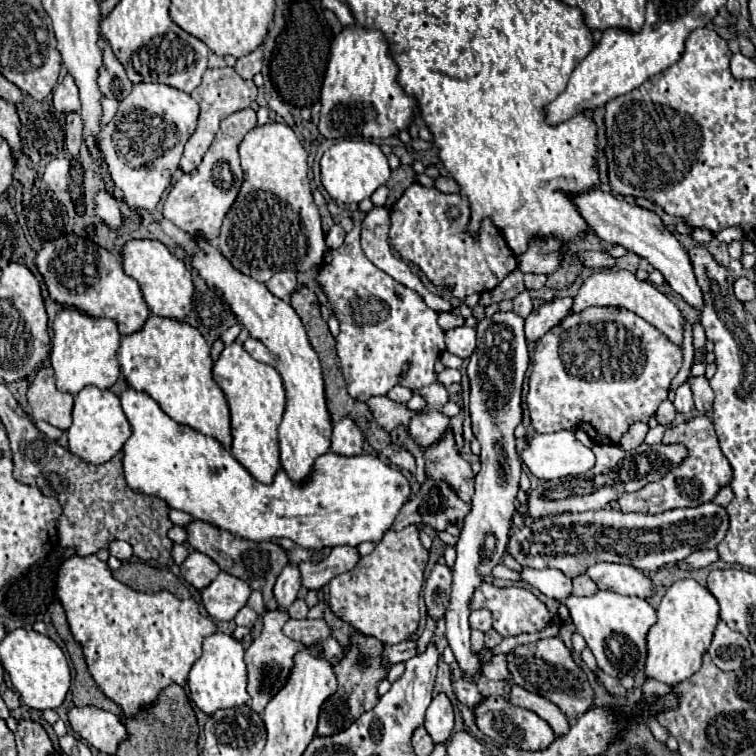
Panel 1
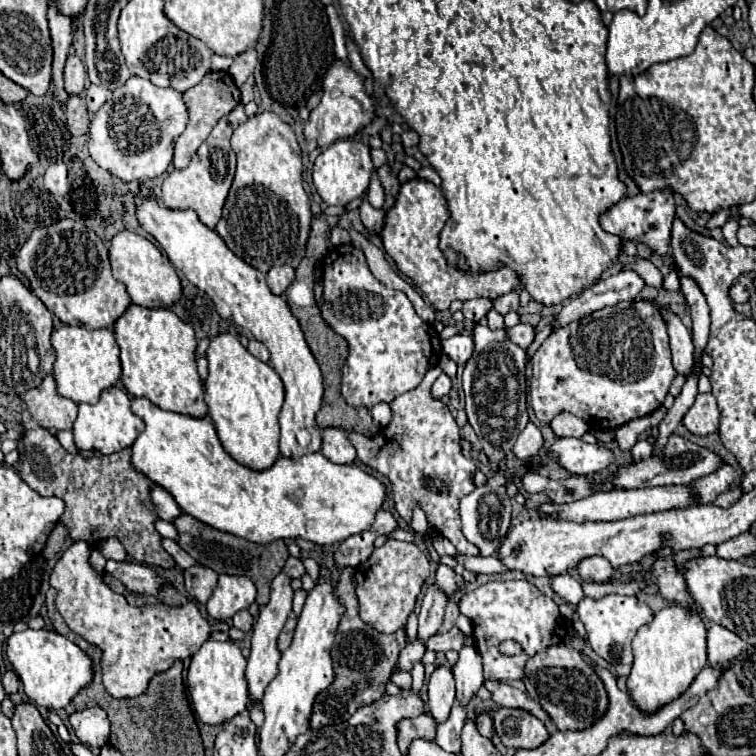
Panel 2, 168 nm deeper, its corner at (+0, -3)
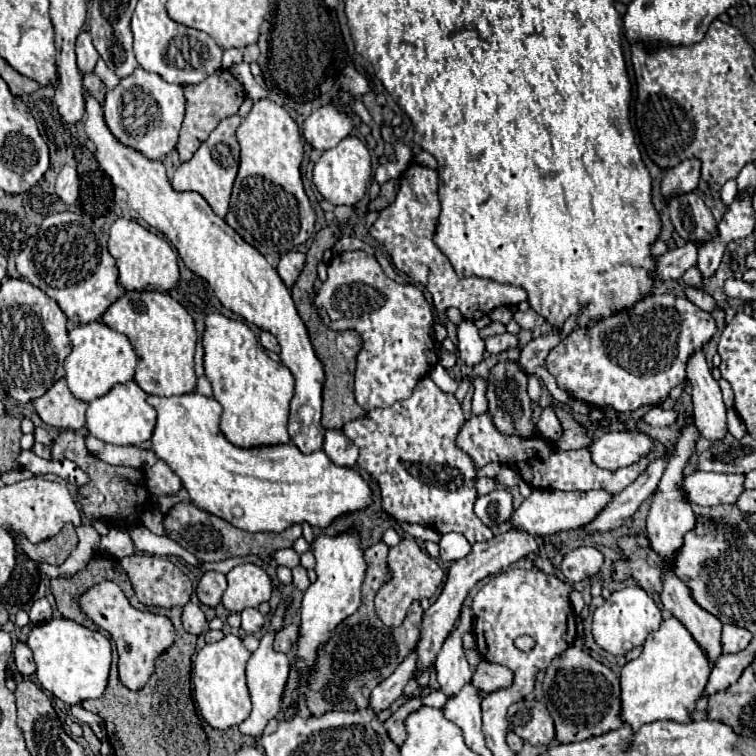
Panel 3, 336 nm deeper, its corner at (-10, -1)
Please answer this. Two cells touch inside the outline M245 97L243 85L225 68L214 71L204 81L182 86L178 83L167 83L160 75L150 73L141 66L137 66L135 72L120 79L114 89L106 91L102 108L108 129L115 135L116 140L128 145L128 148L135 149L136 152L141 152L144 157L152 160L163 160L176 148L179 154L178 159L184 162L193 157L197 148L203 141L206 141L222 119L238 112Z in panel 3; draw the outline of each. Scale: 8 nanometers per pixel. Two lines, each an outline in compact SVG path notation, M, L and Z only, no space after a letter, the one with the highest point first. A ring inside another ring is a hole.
M137 66L135 72L120 79L114 89L106 91L102 108L108 129L128 148L143 153L149 159L163 160L174 151L179 139L186 113L183 91L182 85L167 83L160 75Z
M225 68L214 71L204 81L183 86L183 90L186 100L186 113L176 145L176 151L179 154L178 159L181 162L189 161L201 143L206 141L209 134L217 128L221 120L238 112L246 97L243 85Z

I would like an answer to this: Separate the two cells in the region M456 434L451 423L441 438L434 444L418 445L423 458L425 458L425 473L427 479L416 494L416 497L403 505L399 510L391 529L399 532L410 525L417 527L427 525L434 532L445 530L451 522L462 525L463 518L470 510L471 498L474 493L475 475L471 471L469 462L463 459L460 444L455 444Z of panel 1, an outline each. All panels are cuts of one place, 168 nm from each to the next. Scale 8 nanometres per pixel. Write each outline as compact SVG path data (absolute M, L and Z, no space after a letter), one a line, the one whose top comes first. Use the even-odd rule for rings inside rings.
M451 423L434 444L418 445L425 458L427 479L445 481L462 502L471 503L475 475L469 462L463 459L460 444L455 444L456 434Z
M426 479L416 497L409 502L406 501L406 504L399 510L391 529L394 532L399 532L410 525L417 527L427 525L434 532L443 531L453 521L462 525L463 518L469 510L470 504L462 502L445 481Z

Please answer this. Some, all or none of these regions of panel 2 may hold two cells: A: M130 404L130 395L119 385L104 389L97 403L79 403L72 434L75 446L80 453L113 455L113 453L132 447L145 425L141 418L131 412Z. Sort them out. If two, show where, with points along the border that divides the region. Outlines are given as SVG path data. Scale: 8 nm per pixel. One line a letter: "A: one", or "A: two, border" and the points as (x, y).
A: one

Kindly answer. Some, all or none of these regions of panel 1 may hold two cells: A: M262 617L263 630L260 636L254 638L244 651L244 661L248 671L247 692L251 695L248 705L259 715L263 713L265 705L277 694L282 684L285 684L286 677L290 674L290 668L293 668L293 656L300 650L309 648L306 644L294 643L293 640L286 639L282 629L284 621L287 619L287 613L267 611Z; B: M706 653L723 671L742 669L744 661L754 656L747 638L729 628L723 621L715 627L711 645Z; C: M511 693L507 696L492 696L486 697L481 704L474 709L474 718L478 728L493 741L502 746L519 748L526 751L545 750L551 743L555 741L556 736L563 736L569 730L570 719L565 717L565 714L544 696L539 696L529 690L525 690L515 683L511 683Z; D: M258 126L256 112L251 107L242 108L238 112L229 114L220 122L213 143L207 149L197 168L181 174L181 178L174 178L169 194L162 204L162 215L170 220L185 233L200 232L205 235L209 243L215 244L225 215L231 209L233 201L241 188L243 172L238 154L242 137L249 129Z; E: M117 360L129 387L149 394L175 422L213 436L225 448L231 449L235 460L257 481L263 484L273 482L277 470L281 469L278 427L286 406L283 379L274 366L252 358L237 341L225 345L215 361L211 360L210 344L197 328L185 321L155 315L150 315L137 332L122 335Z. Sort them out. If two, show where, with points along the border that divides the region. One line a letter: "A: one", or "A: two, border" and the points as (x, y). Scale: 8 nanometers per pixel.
A: one
B: one
C: two, border (507, 696), (506, 698), (511, 703), (534, 711), (556, 735)
D: one
E: two, border (214, 361), (211, 369), (212, 379), (224, 395), (228, 408), (231, 437), (230, 448)

